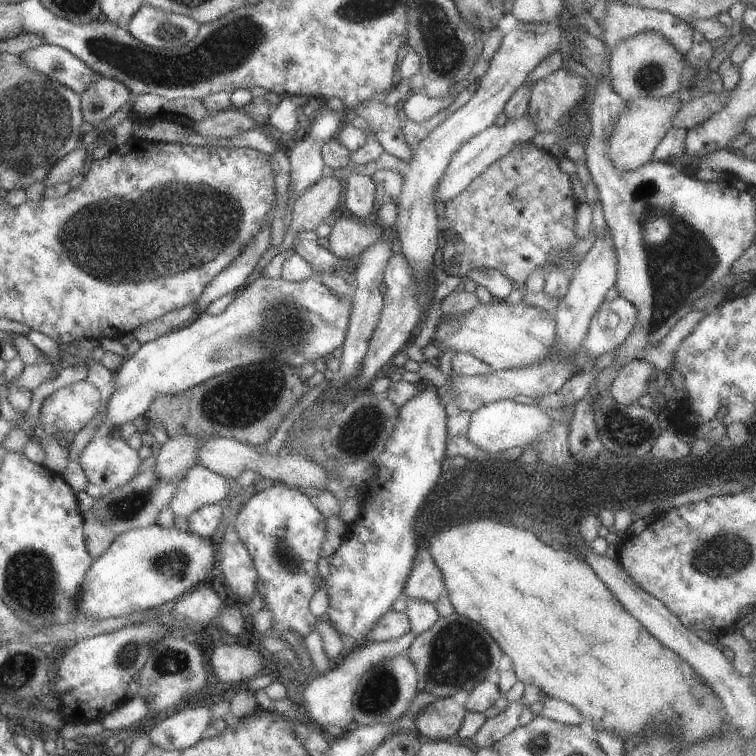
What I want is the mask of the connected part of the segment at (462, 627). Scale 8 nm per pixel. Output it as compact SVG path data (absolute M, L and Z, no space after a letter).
M449 614L439 618L431 630L425 630L421 636L417 636L407 648L407 656L415 662L419 692L429 692L439 700L453 698L463 706L469 692L477 684L489 680L489 674L497 672L501 648L481 624L461 618L459 614Z

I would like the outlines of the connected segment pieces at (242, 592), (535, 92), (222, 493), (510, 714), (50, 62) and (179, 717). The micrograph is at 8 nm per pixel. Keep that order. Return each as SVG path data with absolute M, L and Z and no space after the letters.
M223 522L219 532L223 534L221 540L215 542L219 552L219 568L223 570L229 590L235 592L241 600L249 602L257 590L255 584L259 582L253 560L231 524Z
M563 68L531 84L529 110L535 114L537 132L551 132L587 94L587 80L571 76Z
M193 466L177 486L177 492L169 504L169 510L175 518L189 518L201 506L219 504L221 498L231 496L233 480L217 476L215 472Z
M513 702L513 704L507 704L505 710L501 710L495 718L487 718L487 722L479 728L479 732L469 740L469 744L477 750L481 748L487 748L489 744L501 740L505 734L509 734L511 730L515 730L519 726L517 718L521 716L521 712L527 710L525 704L519 702Z
M43 44L39 48L31 48L21 54L25 58L25 64L29 64L39 74L45 74L51 80L57 80L65 88L75 90L81 94L93 84L95 70L87 66L81 58L73 56L69 50L61 46Z
M193 704L171 714L169 718L159 718L157 724L147 732L151 746L163 752L179 752L197 744L207 730L211 716L209 710L209 704Z

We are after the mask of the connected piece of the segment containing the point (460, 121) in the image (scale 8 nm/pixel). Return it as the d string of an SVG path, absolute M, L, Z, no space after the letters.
M517 22L515 28L511 28L503 36L497 52L493 54L493 58L489 62L489 68L479 78L481 84L479 84L477 92L461 108L457 108L453 114L449 114L445 120L441 120L433 130L429 130L429 134L411 148L411 156L407 160L401 160L391 154L381 154L377 160L363 162L361 166L355 168L355 172L367 174L367 176L371 176L373 170L377 170L377 168L401 174L401 192L395 198L395 202L397 202L395 234L399 240L397 250L407 258L407 262L411 264L417 278L421 278L427 272L427 268L433 264L433 254L439 246L439 228L437 228L439 222L437 222L437 212L435 212L437 186L443 178L445 168L449 166L449 160L453 158L453 154L457 154L457 150L469 138L473 138L475 134L483 132L485 128L489 128L493 124L497 114L503 112L503 104L509 100L509 96L529 78L529 74L537 68L537 64L541 60L545 60L551 52L557 52L559 46L561 46L559 22L557 24L521 24L521 22Z

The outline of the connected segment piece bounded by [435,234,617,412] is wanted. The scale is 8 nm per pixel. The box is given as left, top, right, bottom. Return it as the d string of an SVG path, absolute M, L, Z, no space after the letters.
M611 234L605 238L595 238L593 246L589 252L581 258L577 270L573 272L569 288L563 292L565 296L561 298L559 306L553 310L555 318L555 338L551 342L551 350L535 364L523 366L523 368L509 368L509 370L491 370L481 376L451 376L445 386L435 388L437 398L449 408L457 408L459 412L475 412L477 408L491 404L491 402L501 402L501 400L511 400L513 396L525 396L527 400L539 400L543 396L555 394L561 390L561 386L573 376L573 364L577 358L577 352L581 350L581 342L587 336L591 318L599 304L605 300L605 294L609 288L615 286L617 278L617 254L615 246L611 240Z

